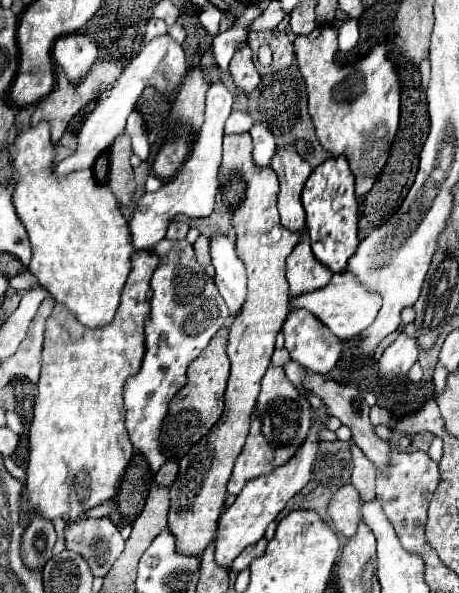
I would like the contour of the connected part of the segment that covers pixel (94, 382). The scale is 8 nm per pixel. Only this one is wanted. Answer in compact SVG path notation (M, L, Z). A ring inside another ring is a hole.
M148 251L132 255L132 271L118 315L106 327L82 327L64 305L56 305L48 317L40 385L28 433L30 453L20 511L24 521L38 513L48 521L60 517L70 523L116 495L134 455L124 425L124 385L142 367L144 327L152 297L150 277L156 267L158 259Z

